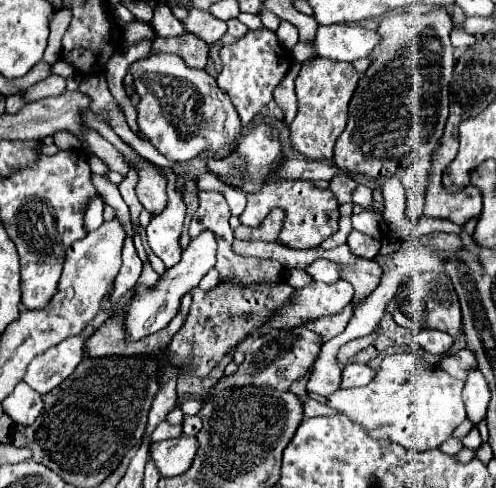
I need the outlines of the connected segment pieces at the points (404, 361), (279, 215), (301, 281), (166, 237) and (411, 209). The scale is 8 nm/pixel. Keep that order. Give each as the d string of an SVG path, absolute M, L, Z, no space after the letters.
M402 352L386 356L374 380L360 388L340 388L328 398L328 406L366 428L376 440L390 440L406 448L426 452L446 442L464 422L466 408L460 398L464 382L446 374L438 364Z
M274 210L262 224L260 228L248 228L248 226L238 226L234 236L238 240L264 240L264 242L276 242L280 228L284 222L284 210Z
M294 268L294 270L288 270L286 280L288 280L288 284L290 284L292 288L304 288L304 286L308 286L308 284L312 282L312 276L306 274L306 270Z
M166 168L164 172L168 178L168 208L164 208L164 212L150 220L146 234L154 254L166 264L166 268L172 268L180 262L182 254L178 238L186 216L186 204L176 192L176 174L170 168Z
M414 162L404 174L402 174L402 182L408 190L408 208L406 214L410 220L418 220L422 216L422 208L424 208L424 190L428 186L428 162Z

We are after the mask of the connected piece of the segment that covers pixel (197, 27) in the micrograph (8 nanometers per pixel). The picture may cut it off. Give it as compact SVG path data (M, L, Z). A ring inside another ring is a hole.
M188 8L188 20L184 22L184 28L196 36L200 36L202 40L206 40L208 44L214 44L216 40L222 38L222 34L226 32L226 22L216 20L212 14L202 12L202 10L192 10Z

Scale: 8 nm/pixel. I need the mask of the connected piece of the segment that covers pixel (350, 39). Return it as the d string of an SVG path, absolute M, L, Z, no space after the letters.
M348 24L320 25L312 44L298 42L291 53L294 60L301 63L311 57L351 63L370 56L378 44L380 34L370 28Z

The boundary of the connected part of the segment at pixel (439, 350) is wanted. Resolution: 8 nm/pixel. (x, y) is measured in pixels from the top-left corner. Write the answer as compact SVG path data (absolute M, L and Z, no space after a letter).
M424 328L416 334L414 338L426 352L430 354L444 354L450 350L454 338L448 336L446 332L436 332L436 330L430 330L430 328Z

